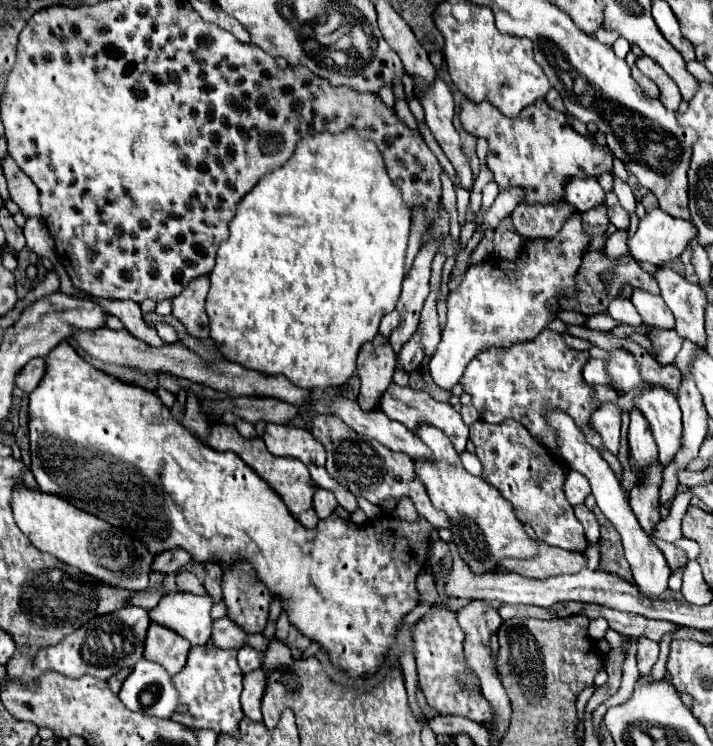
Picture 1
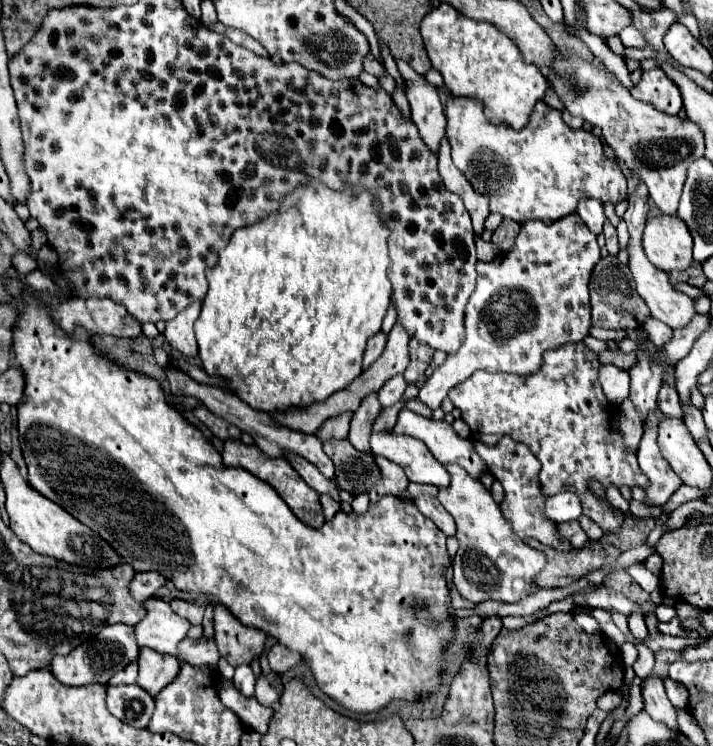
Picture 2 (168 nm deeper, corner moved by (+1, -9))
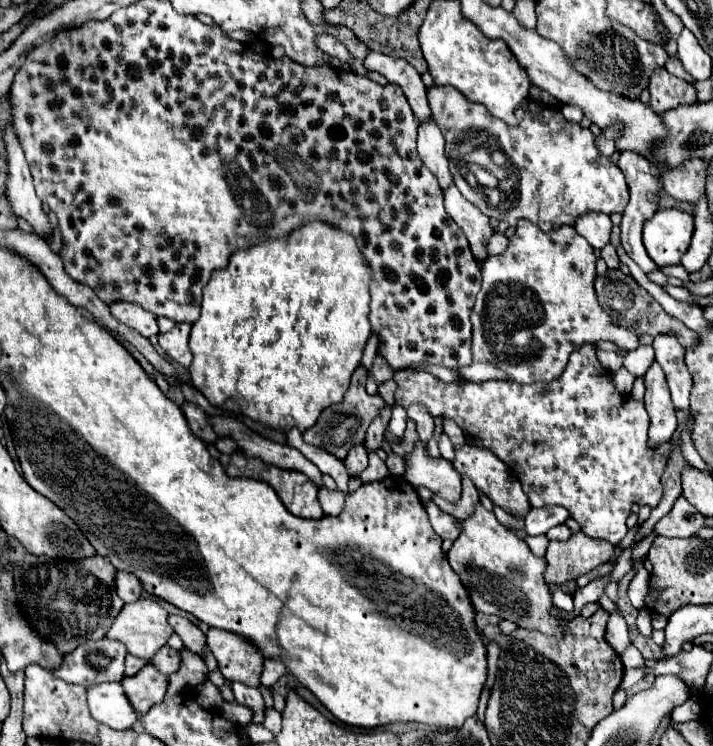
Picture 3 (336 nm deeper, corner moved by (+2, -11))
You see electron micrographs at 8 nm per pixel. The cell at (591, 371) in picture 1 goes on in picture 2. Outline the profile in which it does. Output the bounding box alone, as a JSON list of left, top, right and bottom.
[599,366,629,404]

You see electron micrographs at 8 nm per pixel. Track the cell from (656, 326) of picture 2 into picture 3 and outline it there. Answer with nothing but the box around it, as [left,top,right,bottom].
[652,334,692,410]

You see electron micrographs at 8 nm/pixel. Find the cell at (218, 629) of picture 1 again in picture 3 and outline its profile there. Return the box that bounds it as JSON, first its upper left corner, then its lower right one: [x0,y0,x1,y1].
[150,646,180,676]

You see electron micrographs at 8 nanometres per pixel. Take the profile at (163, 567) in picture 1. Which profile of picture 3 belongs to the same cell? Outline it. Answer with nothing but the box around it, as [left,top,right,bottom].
[114,572,142,602]

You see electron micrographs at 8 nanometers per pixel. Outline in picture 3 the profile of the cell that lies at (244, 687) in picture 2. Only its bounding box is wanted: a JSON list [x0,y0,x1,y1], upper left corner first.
[232,682,266,724]

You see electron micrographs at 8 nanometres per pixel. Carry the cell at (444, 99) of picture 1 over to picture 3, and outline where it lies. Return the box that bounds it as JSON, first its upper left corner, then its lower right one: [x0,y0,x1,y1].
[444,186,494,264]

